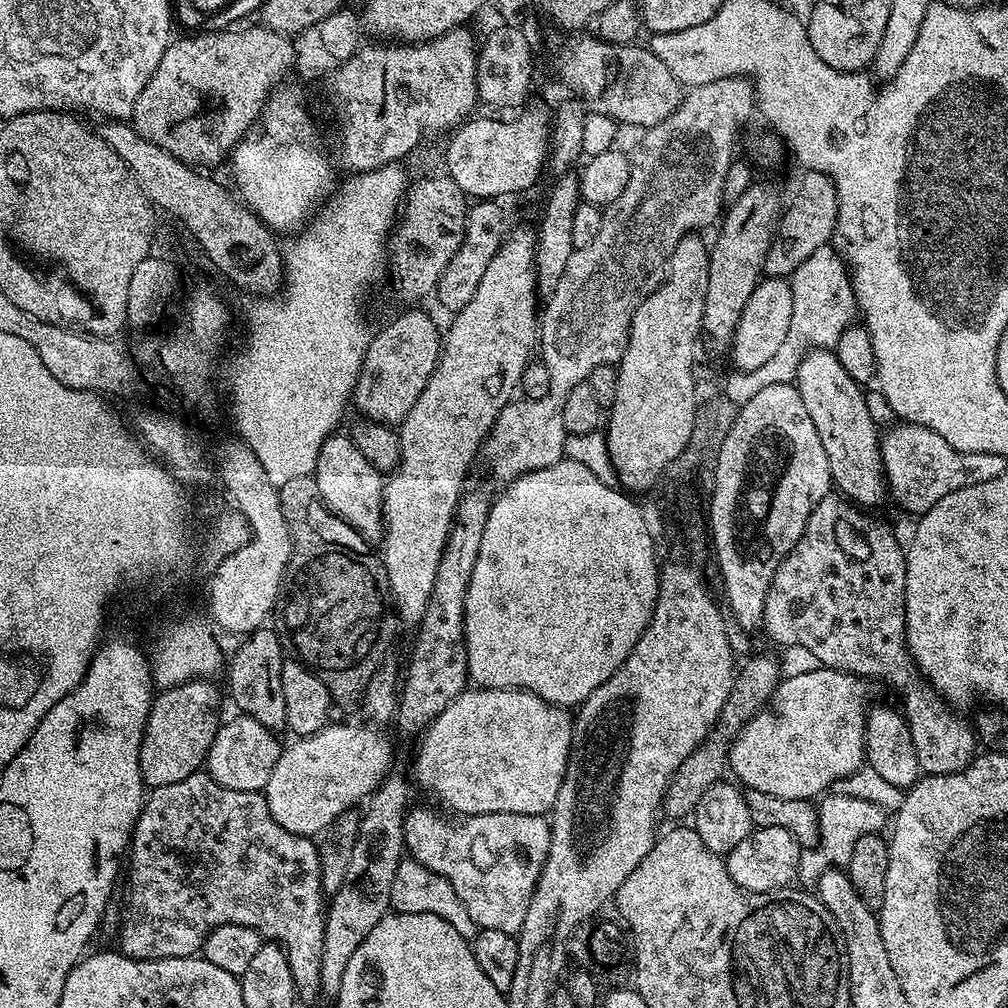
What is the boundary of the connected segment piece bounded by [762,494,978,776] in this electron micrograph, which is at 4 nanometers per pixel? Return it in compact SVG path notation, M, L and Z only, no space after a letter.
M829 494L822 498L822 502L818 502L818 506L814 506L814 510L810 514L810 518L806 522L806 530L783 562L778 566L778 570L774 574L774 578L770 582L770 590L766 594L764 602L764 618L762 621L762 632L765 632L770 639L776 643L776 646L785 648L786 646L802 646L805 650L810 650L813 661L817 665L833 668L839 672L847 672L849 676L857 678L867 678L872 680L885 680L894 691L900 695L900 700L904 703L902 707L902 715L908 721L910 726L910 738L914 742L914 754L918 754L918 762L920 763L921 773L929 776L937 776L938 774L954 774L958 770L962 770L977 755L978 741L973 725L968 724L959 716L959 711L954 710L953 705L949 704L927 680L923 679L920 669L916 666L916 661L908 652L908 643L906 642L906 548L896 537L896 532L888 524L883 524L880 520L872 517L871 511L865 510L858 504L852 503L851 500L839 495Z

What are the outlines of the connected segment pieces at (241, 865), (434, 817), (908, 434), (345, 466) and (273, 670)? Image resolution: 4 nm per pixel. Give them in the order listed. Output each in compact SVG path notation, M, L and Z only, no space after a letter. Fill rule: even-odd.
M201 770L190 774L190 778L182 778L182 782L170 782L170 786L158 786L151 789L147 793L144 807L140 809L140 816L136 819L136 829L132 832L130 841L130 860L132 856L132 865L127 865L126 876L128 872L128 897L124 900L124 921L120 924L120 940L118 944L119 951L124 955L134 958L135 960L157 960L158 958L178 958L179 956L195 956L204 947L204 939L208 933L212 931L217 924L241 924L242 926L250 926L265 941L275 942L284 949L284 953L288 956L290 962L290 970L294 974L294 982L298 989L298 996L301 1001L317 999L320 990L320 975L322 974L322 938L324 937L324 917L326 915L326 893L322 882L320 881L320 857L322 855L319 847L315 848L313 841L307 836L298 836L290 834L290 830L282 830L282 826L278 826L278 822L274 822L274 818L270 814L270 806L266 802L263 792L247 792L246 790L230 790L226 786L222 786L218 782L214 782L214 778L209 776L207 771Z
M413 807L405 816L407 855L434 870L434 874L442 874L442 878L454 886L454 894L462 898L462 906L466 906L466 914L474 918L477 929L502 930L516 936L522 930L524 912L530 906L534 887L533 877L528 877L527 862L516 852L522 851L524 844L547 846L552 833L551 823L534 814L499 812L461 816L440 812Z
M896 422L881 435L880 461L884 467L887 495L908 512L923 514L946 494L966 486L978 486L998 478L1006 467L1005 457L989 452L959 452L927 423Z
M333 434L326 438L318 454L314 479L320 499L326 507L342 518L363 540L379 541L384 531L384 481L385 477L356 448L351 435Z
M265 626L247 633L232 661L229 664L227 661L226 672L228 668L228 692L236 703L235 711L262 722L262 726L280 730L286 725L286 698L282 698L282 666L286 653L280 645L281 633L271 632L270 628Z

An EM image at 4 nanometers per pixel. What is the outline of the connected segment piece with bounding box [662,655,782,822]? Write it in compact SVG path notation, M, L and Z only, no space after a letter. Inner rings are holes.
M775 655L752 656L744 665L739 665L732 681L732 689L720 711L720 719L716 721L708 737L701 747L695 748L682 766L672 775L672 781L664 795L662 805L663 815L669 816L672 822L680 822L683 816L691 817L696 810L696 804L706 794L710 786L721 783L725 779L728 767L728 751L732 748L732 741L736 735L749 724L772 699L774 690L780 685L780 662ZM725 772L725 776L724 776Z

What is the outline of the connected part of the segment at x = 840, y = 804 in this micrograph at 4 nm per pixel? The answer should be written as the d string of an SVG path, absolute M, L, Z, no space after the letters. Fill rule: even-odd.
M825 795L818 806L819 816L819 845L813 849L805 849L800 854L799 877L810 884L829 866L844 868L850 862L854 852L854 845L859 838L879 833L883 824L886 824L885 811L870 801L848 797L846 795ZM885 818L885 820L884 820Z

